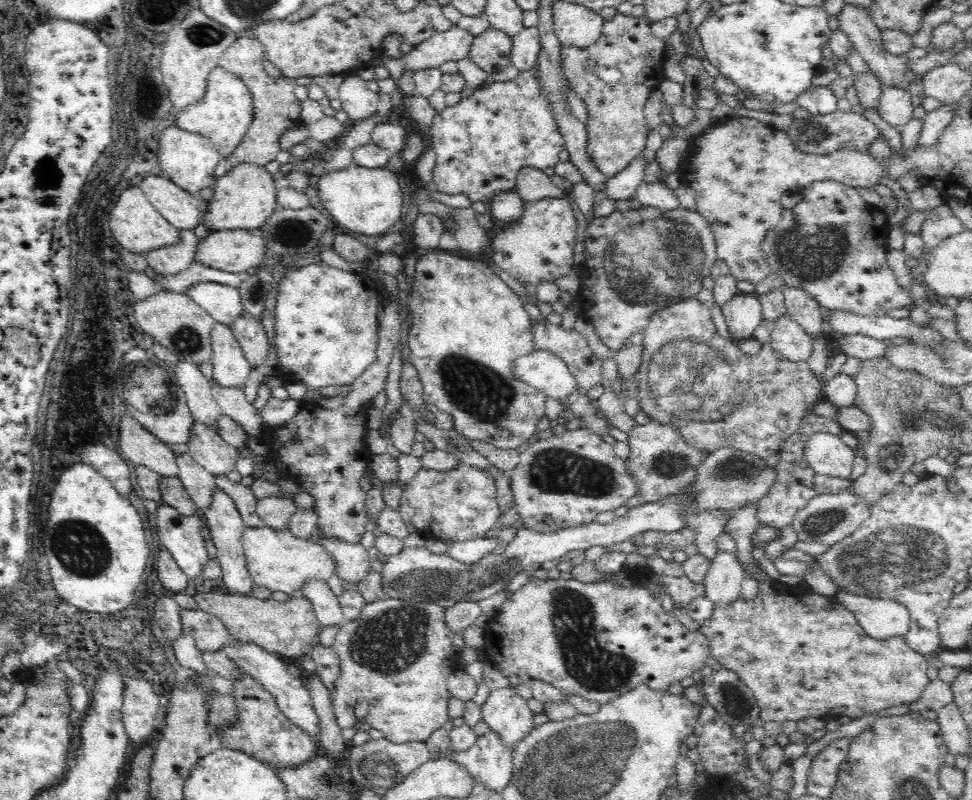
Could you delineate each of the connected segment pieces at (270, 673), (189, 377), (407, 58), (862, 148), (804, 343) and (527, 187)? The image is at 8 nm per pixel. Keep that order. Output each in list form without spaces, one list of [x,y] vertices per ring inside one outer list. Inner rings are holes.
[[[234,640],[234,644],[224,646],[222,650],[236,663],[236,666],[241,669],[241,672],[247,672],[262,685],[262,688],[272,693],[272,696],[278,700],[277,705],[279,709],[292,724],[299,726],[304,732],[313,736],[313,738],[319,738],[319,718],[314,710],[309,688],[300,678],[290,674],[288,667],[280,659],[280,656],[266,652],[253,642],[242,642],[241,640]]]
[[[179,360],[174,369],[176,380],[184,391],[187,406],[193,415],[194,421],[216,429],[222,413],[213,398],[212,381],[209,381],[201,373],[198,364],[192,362]]]
[[[453,26],[414,45],[413,49],[401,58],[385,56],[383,52],[379,58],[374,58],[370,65],[386,66],[390,72],[388,85],[393,85],[405,70],[415,73],[417,70],[439,68],[443,63],[462,61],[469,57],[474,37],[468,30]]]
[[[837,110],[832,114],[812,115],[806,118],[795,119],[794,122],[784,129],[792,143],[802,152],[824,156],[824,154],[832,154],[836,150],[842,148],[855,148],[860,152],[866,152],[880,138],[882,131],[872,122],[868,121],[861,111],[850,110],[847,112]]]
[[[789,314],[776,319],[771,331],[771,347],[790,362],[808,360],[814,352],[815,337],[809,335]]]
[[[524,166],[517,174],[516,191],[524,203],[537,202],[545,197],[566,197],[567,191],[556,187],[542,170]]]

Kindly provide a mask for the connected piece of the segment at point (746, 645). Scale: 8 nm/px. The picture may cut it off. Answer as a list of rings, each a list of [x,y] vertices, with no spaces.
[[[778,584],[778,588],[776,588],[774,593],[759,591],[752,600],[738,598],[736,602],[732,602],[726,608],[714,607],[712,615],[702,623],[700,629],[708,639],[712,661],[717,661],[722,667],[738,673],[742,683],[746,684],[746,687],[750,688],[750,691],[754,693],[761,710],[759,717],[765,722],[770,722],[770,720],[779,723],[787,720],[797,721],[808,717],[826,716],[826,714],[856,719],[871,712],[884,710],[884,708],[892,708],[892,706],[900,706],[900,704],[910,705],[922,696],[924,689],[931,682],[926,674],[928,661],[924,659],[922,653],[912,650],[903,636],[892,636],[892,638],[886,638],[886,640],[870,638],[863,631],[855,614],[844,608],[843,604],[836,600],[836,596],[822,596],[805,585],[801,588],[793,588],[792,585],[784,586],[784,584]]]

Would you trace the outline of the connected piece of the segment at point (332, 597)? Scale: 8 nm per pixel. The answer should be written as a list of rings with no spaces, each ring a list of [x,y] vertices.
[[[315,578],[308,580],[299,594],[304,595],[312,603],[321,628],[336,626],[336,624],[341,626],[345,622],[339,598],[330,590],[326,580]]]

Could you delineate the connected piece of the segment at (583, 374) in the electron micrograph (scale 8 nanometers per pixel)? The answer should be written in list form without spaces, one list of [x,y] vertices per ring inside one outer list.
[[[532,320],[532,339],[534,350],[549,350],[566,361],[576,384],[584,390],[590,390],[602,384],[603,359],[596,357],[588,340],[574,329],[564,330],[547,320],[543,323]]]

